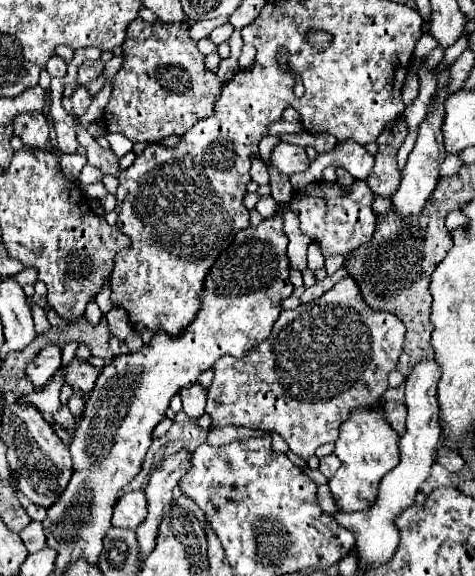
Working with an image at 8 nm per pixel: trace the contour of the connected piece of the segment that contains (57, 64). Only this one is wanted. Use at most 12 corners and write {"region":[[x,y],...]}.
{"region":[[59,55],[47,63],[51,77],[65,77],[67,63]]}

